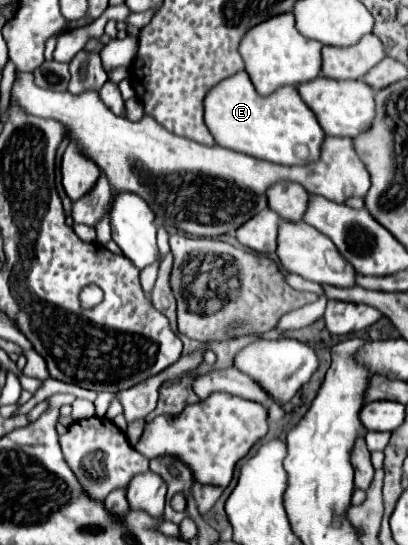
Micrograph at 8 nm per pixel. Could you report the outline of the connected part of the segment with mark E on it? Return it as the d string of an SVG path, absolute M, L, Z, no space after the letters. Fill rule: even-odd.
M244 70L220 80L208 90L204 96L204 122L222 148L284 166L316 160L324 140L314 112L304 104L296 88L276 88L276 92L260 96Z

